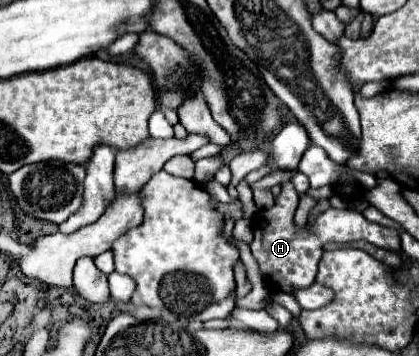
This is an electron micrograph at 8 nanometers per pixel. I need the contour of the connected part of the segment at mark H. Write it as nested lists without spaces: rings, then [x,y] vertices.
[[[287,181],[281,185],[281,193],[275,199],[275,205],[269,209],[261,209],[259,213],[253,215],[253,233],[255,239],[251,243],[251,253],[259,263],[259,269],[263,277],[267,277],[269,285],[273,281],[277,291],[291,291],[293,287],[309,287],[315,281],[317,273],[317,263],[323,253],[323,243],[333,241],[333,243],[349,243],[349,241],[369,241],[377,247],[399,251],[399,233],[389,227],[381,227],[377,223],[369,223],[359,211],[355,209],[335,209],[329,207],[325,213],[321,213],[311,227],[297,229],[293,225],[293,215],[299,203],[299,195],[293,189],[293,185]]]

